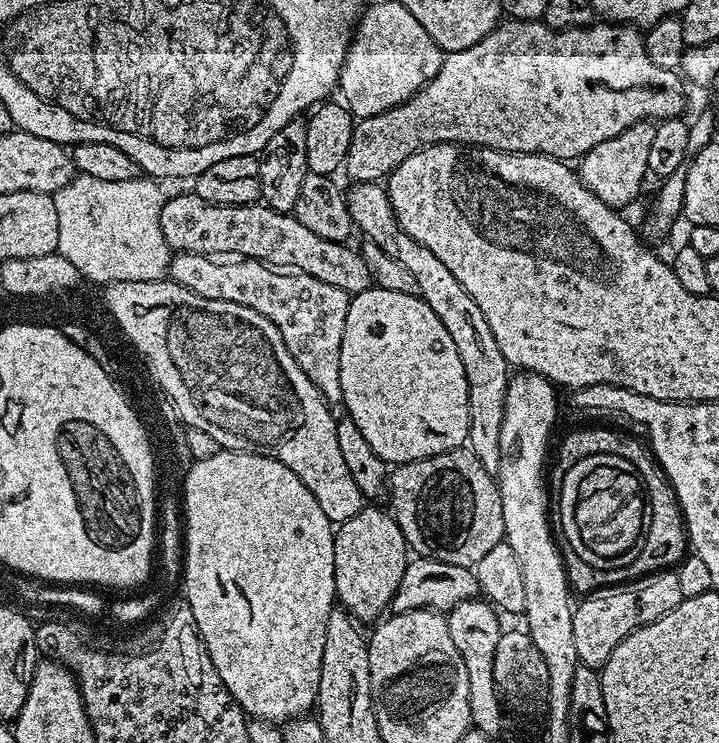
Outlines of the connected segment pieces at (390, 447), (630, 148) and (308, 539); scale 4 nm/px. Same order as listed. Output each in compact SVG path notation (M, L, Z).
M373 286L365 292L351 297L348 302L348 313L346 314L346 330L342 330L342 398L346 415L362 430L366 442L374 446L374 454L378 454L389 465L409 464L415 460L425 460L431 456L437 456L443 452L449 452L461 447L468 438L468 400L466 373L462 368L462 361L458 349L450 338L449 331L439 321L438 314L426 306L426 302L419 296L410 297L408 294L395 293L394 290L386 290Z
M639 120L635 126L627 128L622 134L606 142L598 142L598 146L591 148L578 161L580 181L611 208L624 210L624 207L639 194L644 179L649 179L650 146L654 142L655 133L656 124L653 121Z
M217 450L210 458L195 461L182 481L184 481L182 587L184 586L184 592L188 595L186 606L194 614L196 631L204 642L205 650L210 654L210 662L214 662L214 670L218 670L218 678L222 678L232 699L249 717L270 720L279 725L307 717L316 706L318 678L322 674L322 649L326 647L326 622L330 622L330 614L337 603L334 582L336 533L332 520L326 518L326 514L322 514L322 506L318 506L318 498L314 498L314 494L310 494L310 490L302 486L298 474L294 474L294 470L287 468L282 461L269 456L259 456L246 451Z

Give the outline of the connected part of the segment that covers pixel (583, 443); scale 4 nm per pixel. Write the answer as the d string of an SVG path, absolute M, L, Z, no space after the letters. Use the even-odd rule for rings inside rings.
M580 428L577 432L566 433L560 449L557 452L555 449L554 460L556 456L557 462L560 463L559 471L561 473L568 472L570 466L574 466L582 458L590 458L594 454L614 454L618 458L626 458L626 462L630 462L638 470L640 480L644 483L644 494L648 498L649 505L670 504L672 507L666 509L665 512L653 511L651 513L647 526L652 535L649 535L647 542L642 546L642 554L638 554L638 558L633 564L622 566L619 570L595 568L590 566L590 562L582 562L582 558L578 558L578 554L574 554L574 546L570 546L568 539L563 534L557 535L555 537L556 549L560 552L568 586L573 593L587 594L597 592L599 588L610 588L614 584L629 584L637 576L646 576L653 570L671 569L681 559L680 540L672 532L683 533L686 525L684 513L680 511L679 507L672 506L676 504L676 487L668 480L667 474L657 462L656 455L650 451L649 445L643 439L641 440L636 436L631 436L628 432L619 432L616 428ZM656 532L660 533L656 536Z

